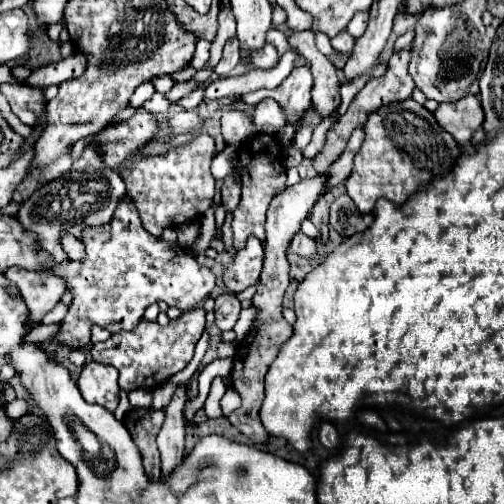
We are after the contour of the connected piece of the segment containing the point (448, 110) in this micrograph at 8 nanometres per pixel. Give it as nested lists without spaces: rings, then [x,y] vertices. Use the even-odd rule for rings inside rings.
[[[465,95],[465,99],[457,103],[441,103],[435,119],[461,145],[469,145],[473,133],[483,125],[483,109],[475,95]]]

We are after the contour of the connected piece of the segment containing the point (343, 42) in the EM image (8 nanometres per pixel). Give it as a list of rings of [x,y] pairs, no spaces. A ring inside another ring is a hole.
[[[341,31],[339,35],[335,35],[335,37],[331,39],[331,45],[333,45],[335,53],[339,53],[339,55],[349,53],[349,51],[353,49],[353,43],[355,43],[355,39],[353,39],[349,33],[345,33],[345,31]]]

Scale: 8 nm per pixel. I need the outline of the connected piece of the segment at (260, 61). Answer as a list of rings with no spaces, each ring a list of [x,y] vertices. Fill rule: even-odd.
[[[267,45],[261,51],[255,51],[251,57],[253,57],[253,65],[259,69],[271,69],[271,67],[275,67],[275,63],[279,59],[277,49],[273,45]]]

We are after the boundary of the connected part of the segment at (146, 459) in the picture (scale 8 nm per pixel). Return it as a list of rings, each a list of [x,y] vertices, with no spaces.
[[[131,409],[129,415],[123,419],[135,445],[141,451],[145,475],[149,477],[149,481],[157,481],[159,473],[161,473],[159,449],[157,449],[155,439],[159,435],[163,421],[165,421],[163,409],[159,409],[159,411],[157,409]]]

